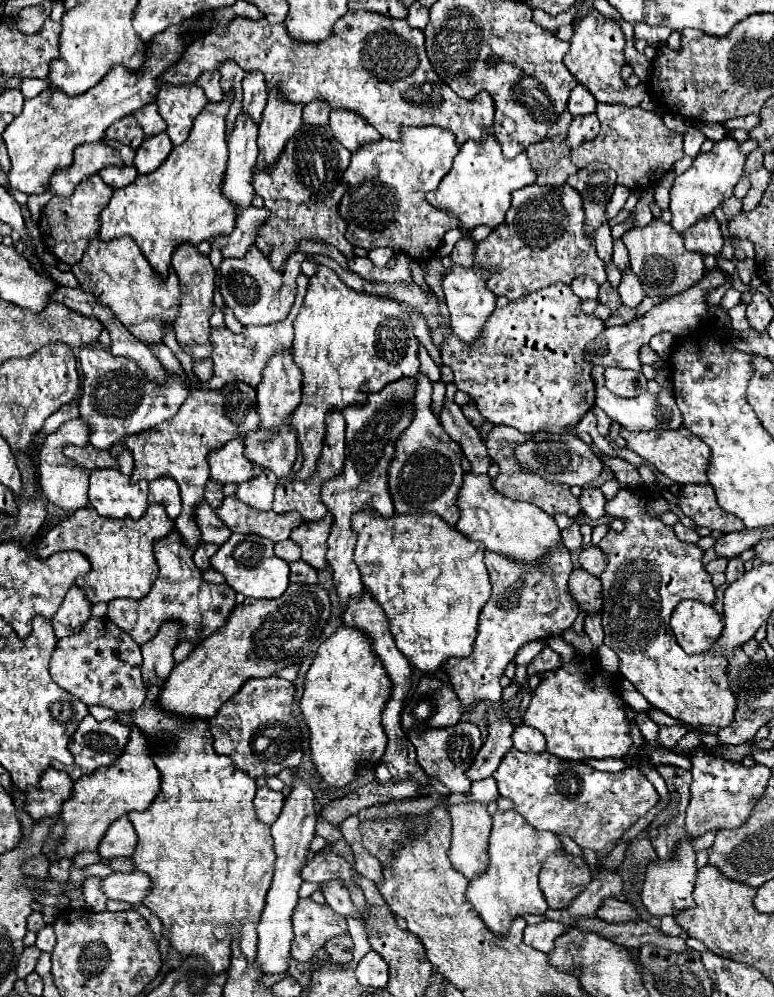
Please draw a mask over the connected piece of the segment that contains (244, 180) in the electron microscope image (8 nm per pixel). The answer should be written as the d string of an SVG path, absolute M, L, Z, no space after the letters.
M241 111L235 119L235 129L229 133L229 165L223 181L223 193L233 201L237 213L251 205L251 197L255 195L251 177L253 167L257 163L257 129L259 125Z

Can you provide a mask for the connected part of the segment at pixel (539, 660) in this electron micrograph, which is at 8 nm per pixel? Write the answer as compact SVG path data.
M545 647L529 665L527 665L527 675L535 675L535 673L545 673L545 671L553 671L559 667L559 657L551 647Z

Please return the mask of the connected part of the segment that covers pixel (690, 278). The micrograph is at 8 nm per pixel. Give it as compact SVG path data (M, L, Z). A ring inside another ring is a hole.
M653 219L645 227L635 227L627 231L621 239L629 251L631 269L641 279L647 297L673 297L675 293L683 293L705 273L703 257L699 253L687 251L683 247L683 237L661 219Z

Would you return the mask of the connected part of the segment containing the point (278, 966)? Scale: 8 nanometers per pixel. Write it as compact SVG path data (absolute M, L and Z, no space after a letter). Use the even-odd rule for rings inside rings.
M293 777L293 787L289 797L285 799L283 811L279 815L279 819L271 825L271 835L275 839L275 877L271 883L271 889L267 891L267 905L261 913L261 921L257 925L257 933L259 933L259 945L257 945L257 961L263 969L265 975L277 975L277 973L285 973L287 971L287 961L291 957L289 947L293 941L293 929L291 929L291 913L297 905L299 899L299 887L303 883L301 879L301 869L307 863L307 855L309 855L309 845L315 837L315 821L317 821L317 813L315 813L315 795L313 791L299 779Z

